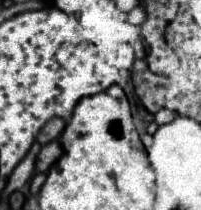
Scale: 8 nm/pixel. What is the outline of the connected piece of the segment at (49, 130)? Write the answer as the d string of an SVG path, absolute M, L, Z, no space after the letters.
M51 118L51 120L41 128L41 132L39 132L39 136L37 136L37 142L39 142L39 144L47 144L47 142L51 142L51 140L57 140L59 134L63 132L63 126L65 126L65 122L63 122L61 118Z

